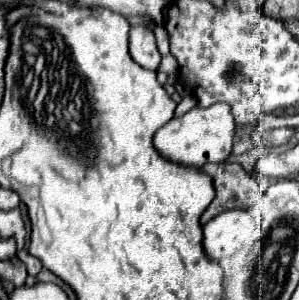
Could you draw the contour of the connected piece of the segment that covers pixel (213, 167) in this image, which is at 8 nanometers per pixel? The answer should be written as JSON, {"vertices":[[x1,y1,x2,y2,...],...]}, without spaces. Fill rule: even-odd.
{"vertices":[[222,162,222,164,206,164,200,168,202,172,210,174,214,180,216,198,200,216,200,224,204,226,212,216,218,216,226,210,248,210,252,200,260,194,258,180,248,174,238,162]]}

